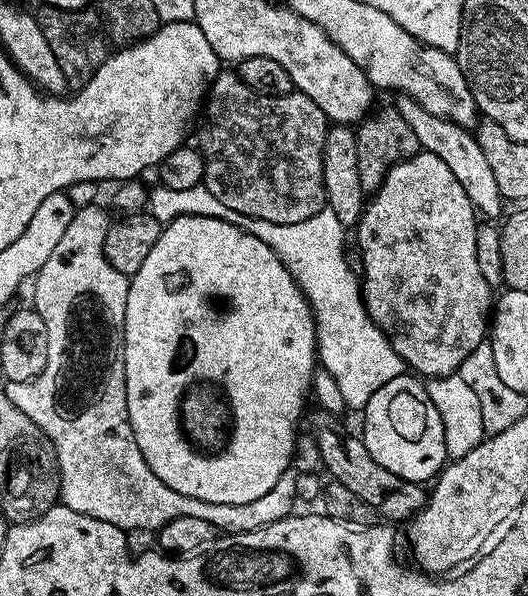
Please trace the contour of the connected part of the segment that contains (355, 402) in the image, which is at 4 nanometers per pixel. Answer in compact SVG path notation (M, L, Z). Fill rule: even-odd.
M202 184L191 190L191 198L191 213L226 220L230 224L242 228L242 232L250 232L250 236L258 236L258 240L262 240L262 244L271 248L278 256L278 260L282 260L282 264L288 269L292 279L299 284L300 290L308 302L308 307L312 310L312 316L316 319L316 349L319 365L326 372L330 372L330 376L334 376L334 380L338 380L338 389L342 392L342 400L349 411L351 409L356 412L363 411L370 396L374 396L374 392L378 392L378 388L382 388L382 384L405 373L406 367L402 356L398 356L398 352L394 352L390 340L374 324L374 320L368 314L368 309L364 306L361 279L354 266L354 271L352 271L352 266L348 263L347 256L344 255L346 228L338 220L338 216L334 216L332 210L327 208L320 210L314 216L310 216L310 220L302 220L298 224L270 224L270 220L258 220L246 216L242 212L234 212L234 208L226 208L226 204L222 204L222 200L218 200L218 196L211 194Z

